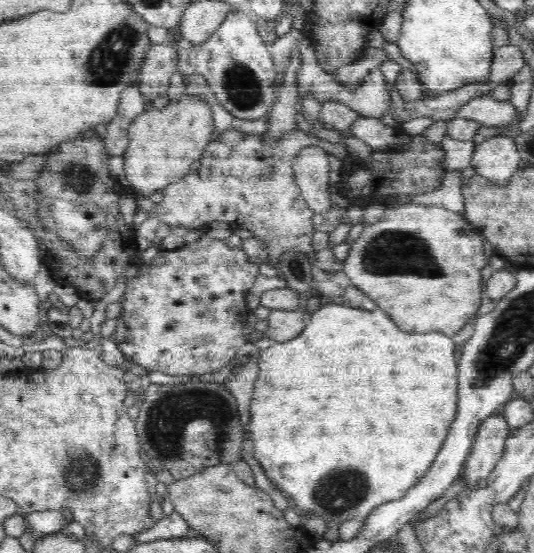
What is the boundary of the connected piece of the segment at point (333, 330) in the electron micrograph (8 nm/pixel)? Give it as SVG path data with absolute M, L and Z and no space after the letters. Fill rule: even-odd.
M334 302L321 305L318 310L308 314L307 324L301 334L290 341L271 345L260 351L259 374L251 398L250 429L248 438L253 444L255 459L281 493L293 499L295 505L308 513L313 513L326 522L351 521L351 519L365 520L367 515L387 501L401 499L415 484L429 472L436 455L444 444L451 423L457 417L458 393L458 364L455 361L456 345L447 334L430 332L425 334L409 334L397 329L381 308L377 311L359 311L345 304Z

